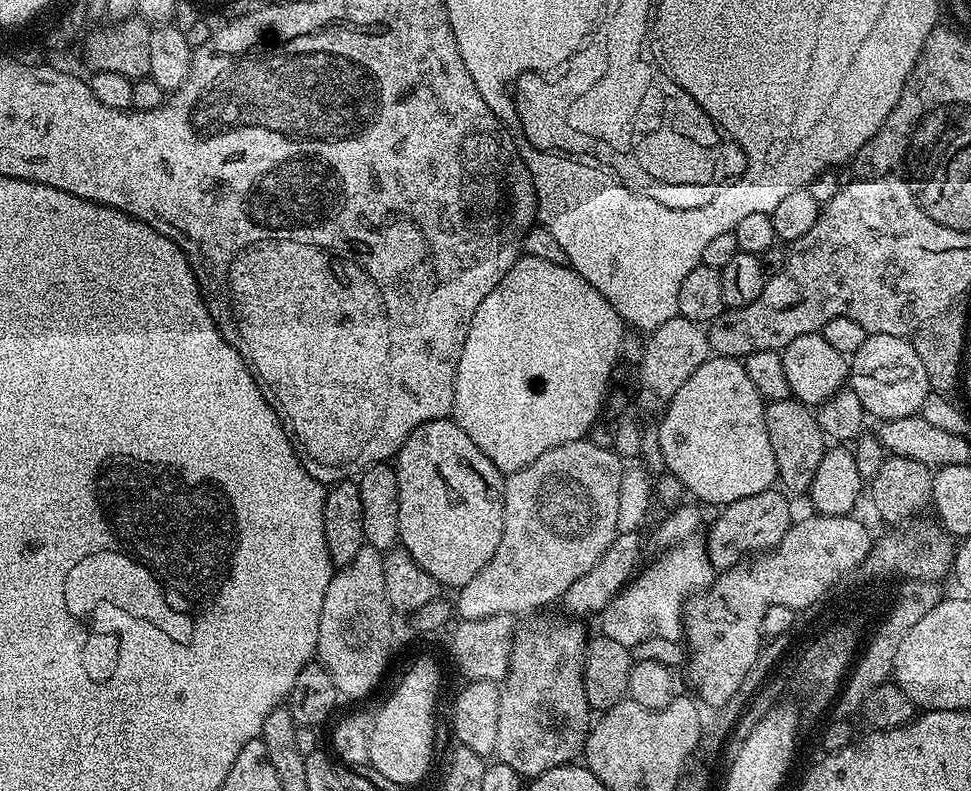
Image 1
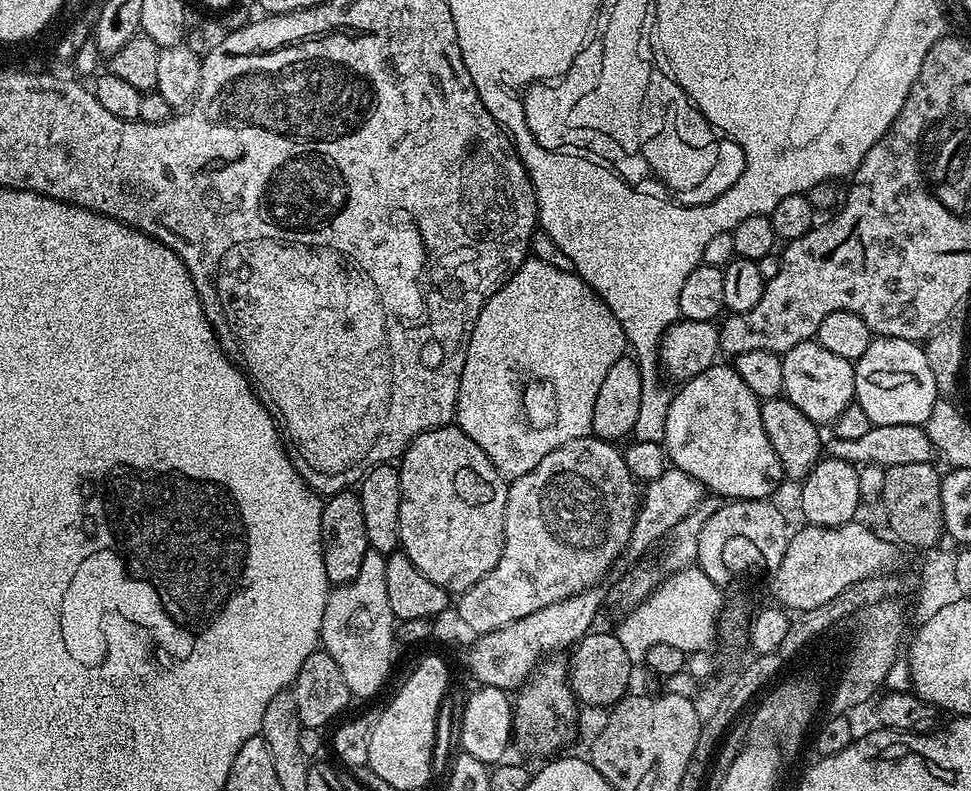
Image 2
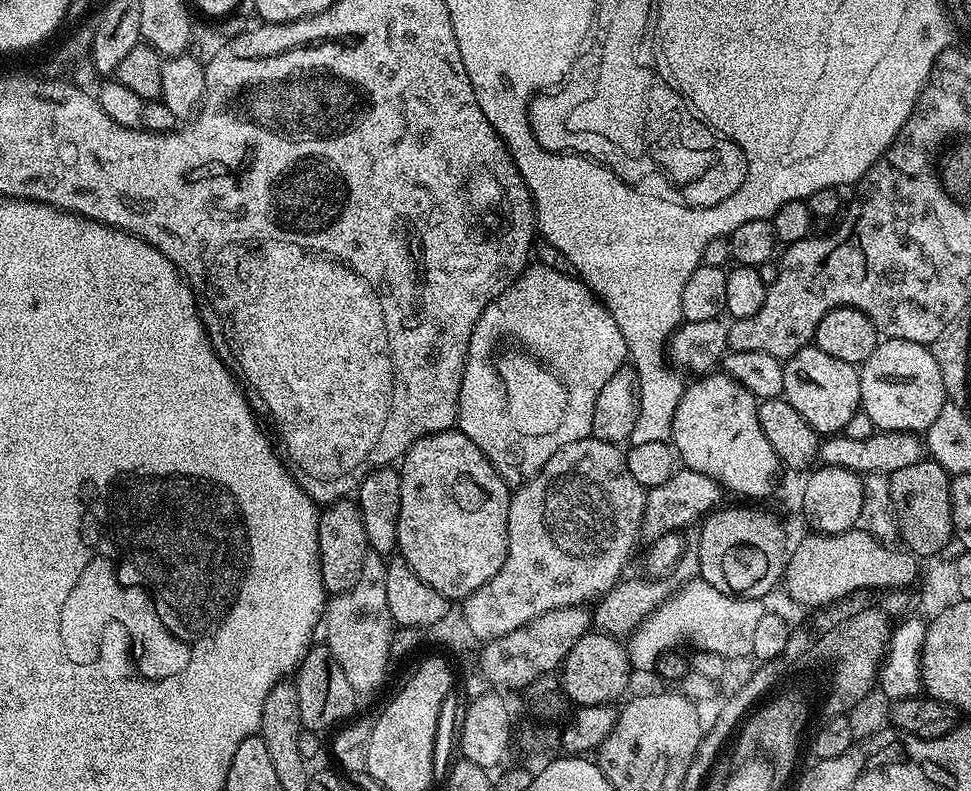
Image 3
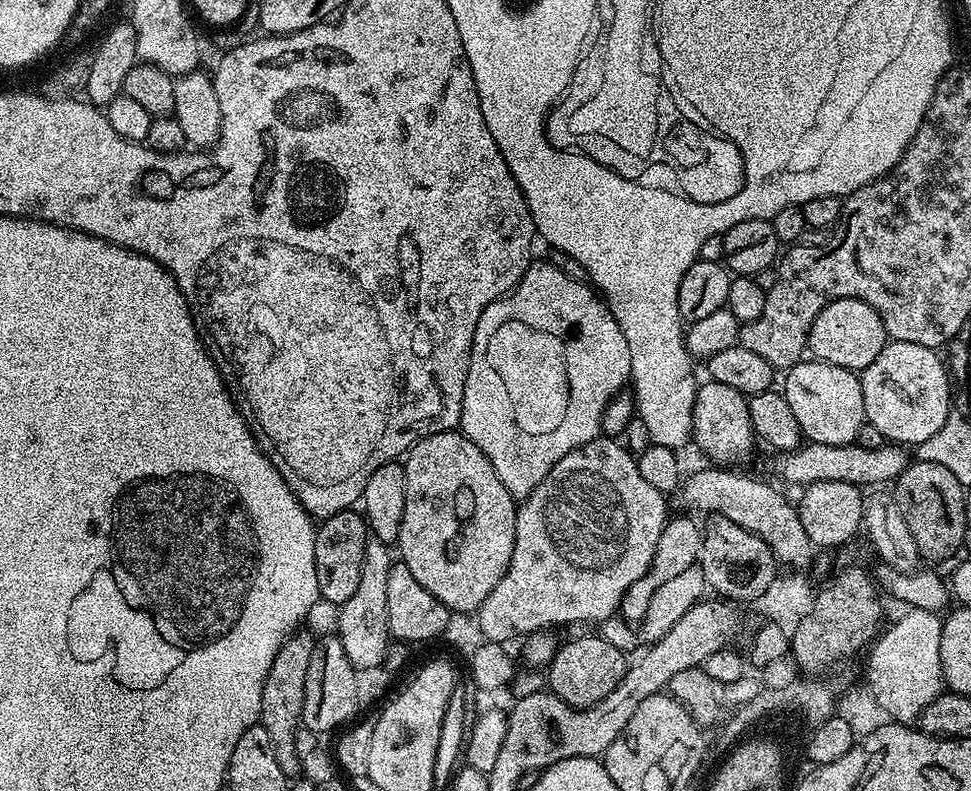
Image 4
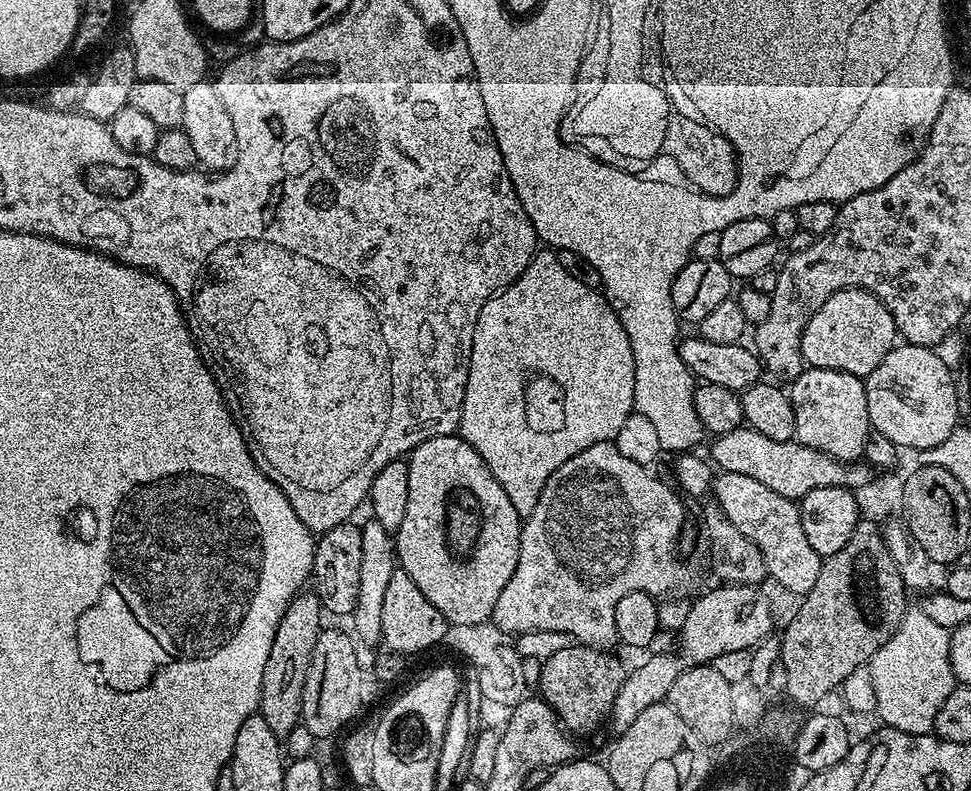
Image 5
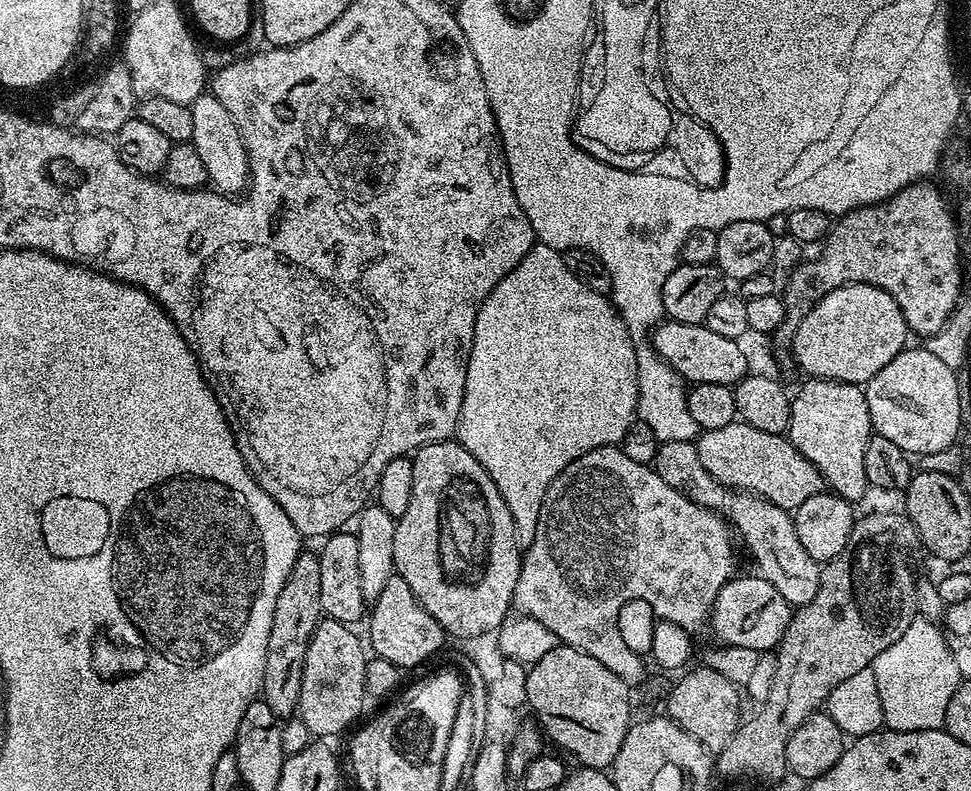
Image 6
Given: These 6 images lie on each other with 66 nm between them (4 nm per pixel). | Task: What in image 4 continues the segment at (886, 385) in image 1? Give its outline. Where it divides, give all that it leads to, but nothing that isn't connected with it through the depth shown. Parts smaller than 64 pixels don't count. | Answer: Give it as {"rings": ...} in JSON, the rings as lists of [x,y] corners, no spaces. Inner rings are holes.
{"rings":[[[892,340],[864,368],[860,376],[864,415],[867,423],[882,430],[885,441],[915,446],[942,430],[942,422],[953,411],[954,388],[945,361],[936,356],[939,355],[933,349],[921,344]]]}

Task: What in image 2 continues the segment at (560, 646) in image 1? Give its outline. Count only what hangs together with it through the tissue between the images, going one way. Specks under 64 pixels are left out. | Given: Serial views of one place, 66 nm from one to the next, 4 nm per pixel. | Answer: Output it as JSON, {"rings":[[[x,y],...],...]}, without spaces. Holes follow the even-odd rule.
{"rings":[[[548,658],[536,665],[522,687],[515,693],[512,734],[534,755],[548,758],[559,753],[561,751],[559,748],[574,736],[577,715],[578,701],[576,695],[572,693],[572,687],[568,685],[568,660]]]}

